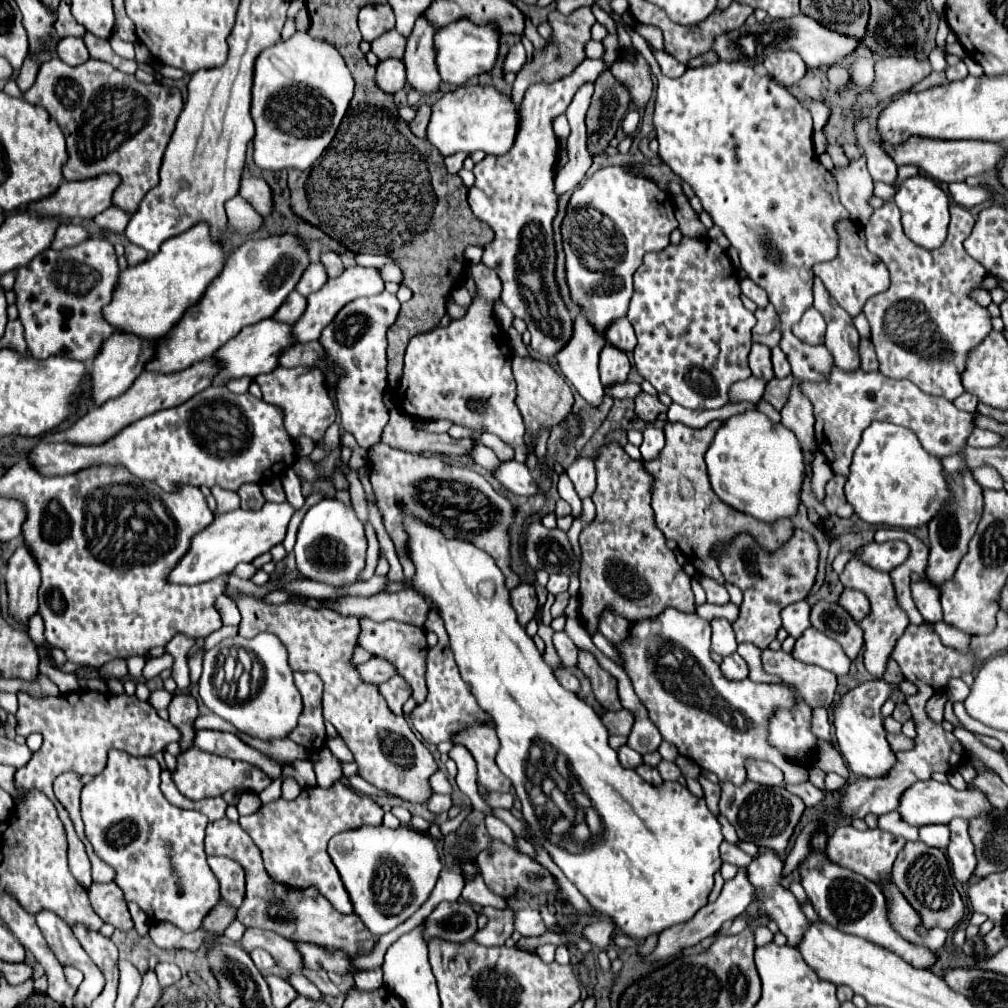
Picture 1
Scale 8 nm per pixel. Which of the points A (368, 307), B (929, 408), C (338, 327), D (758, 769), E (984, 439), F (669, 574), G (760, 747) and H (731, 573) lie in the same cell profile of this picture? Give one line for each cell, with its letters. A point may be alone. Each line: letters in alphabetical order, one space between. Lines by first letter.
A C
B
D
E
F
G
H

